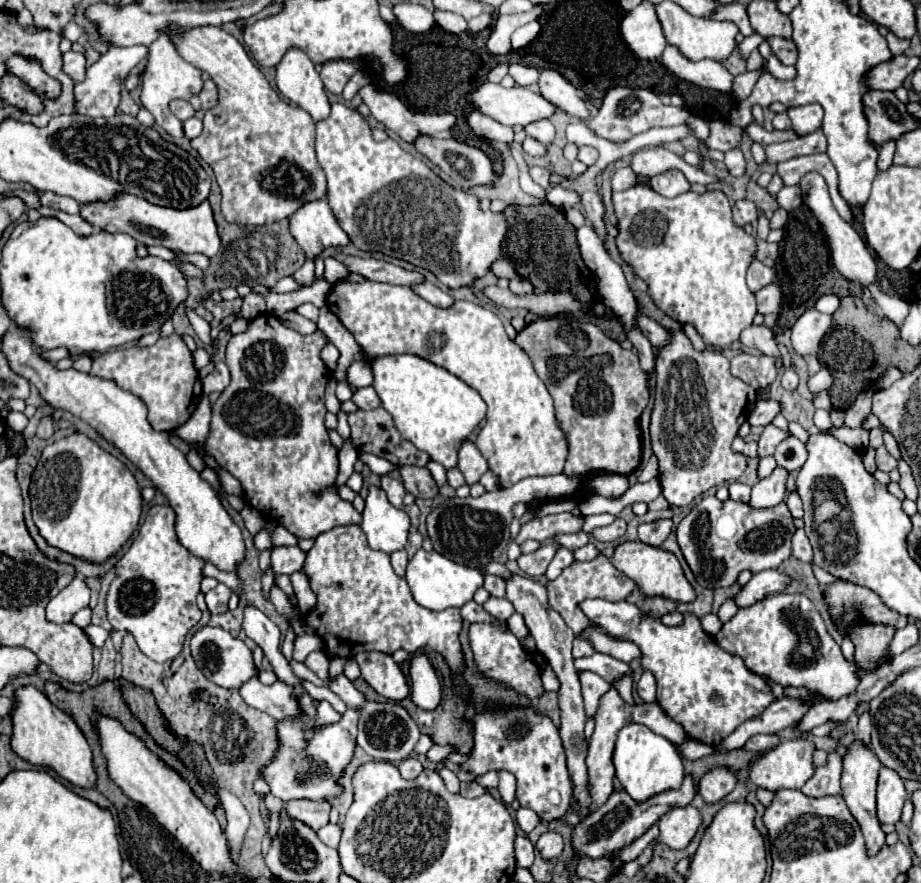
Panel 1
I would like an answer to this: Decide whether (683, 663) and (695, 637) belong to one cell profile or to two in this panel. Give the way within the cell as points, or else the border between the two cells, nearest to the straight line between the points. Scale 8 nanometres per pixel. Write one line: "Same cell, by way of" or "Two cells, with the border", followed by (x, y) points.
Same cell, by way of (690, 651)

